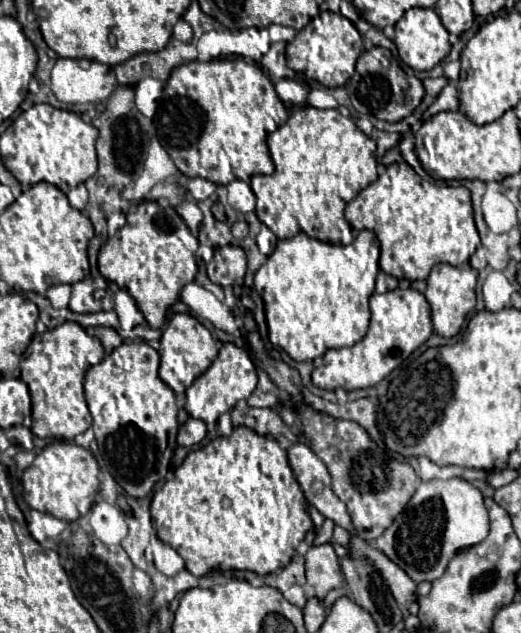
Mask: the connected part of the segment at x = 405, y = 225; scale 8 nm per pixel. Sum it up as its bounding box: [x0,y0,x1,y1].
[346,164,480,280]

